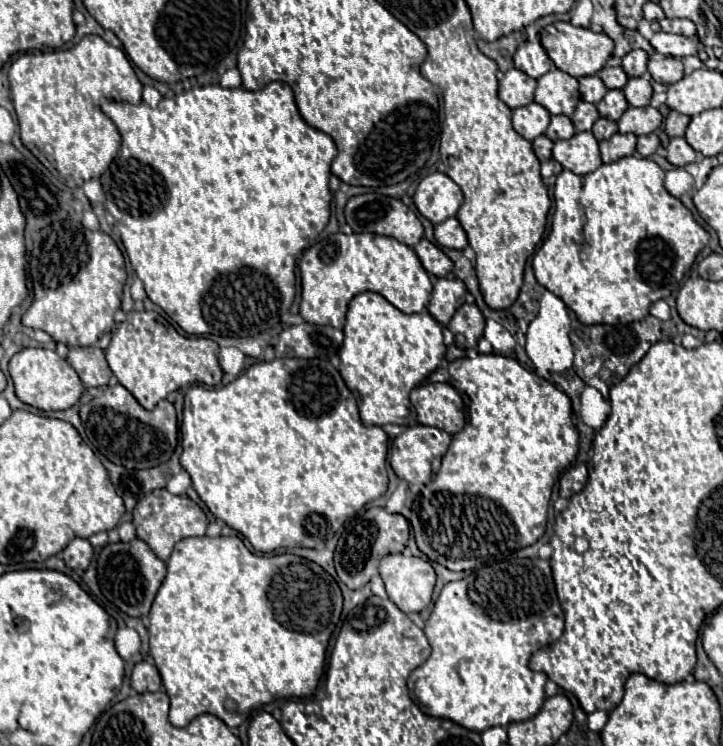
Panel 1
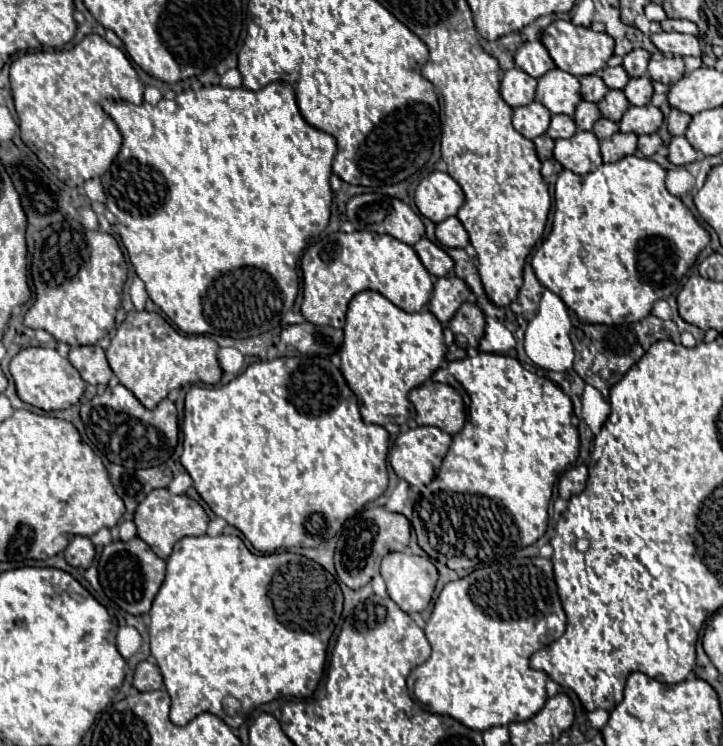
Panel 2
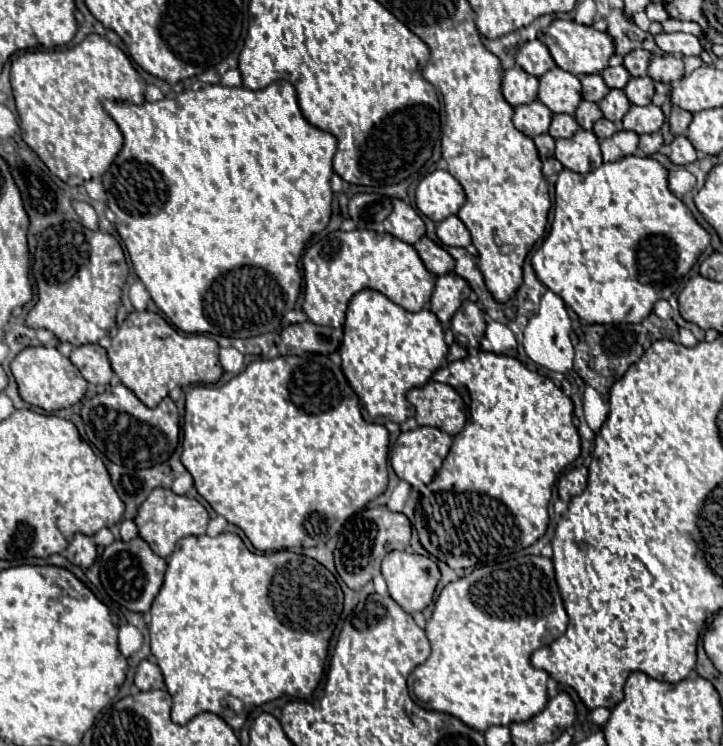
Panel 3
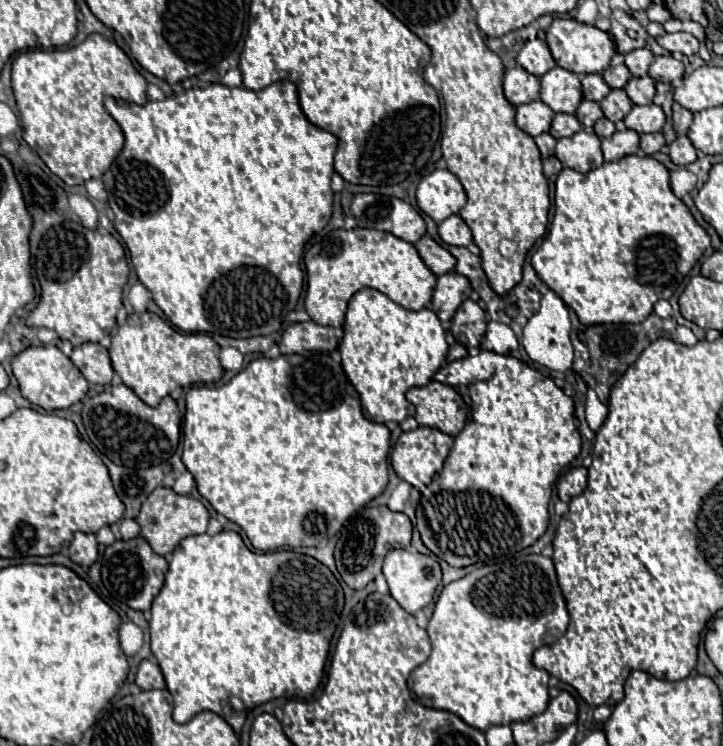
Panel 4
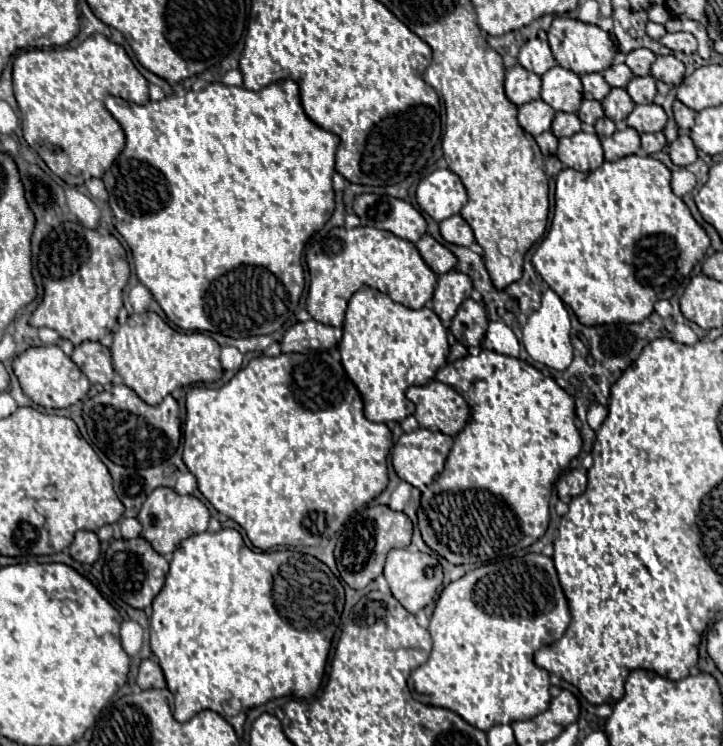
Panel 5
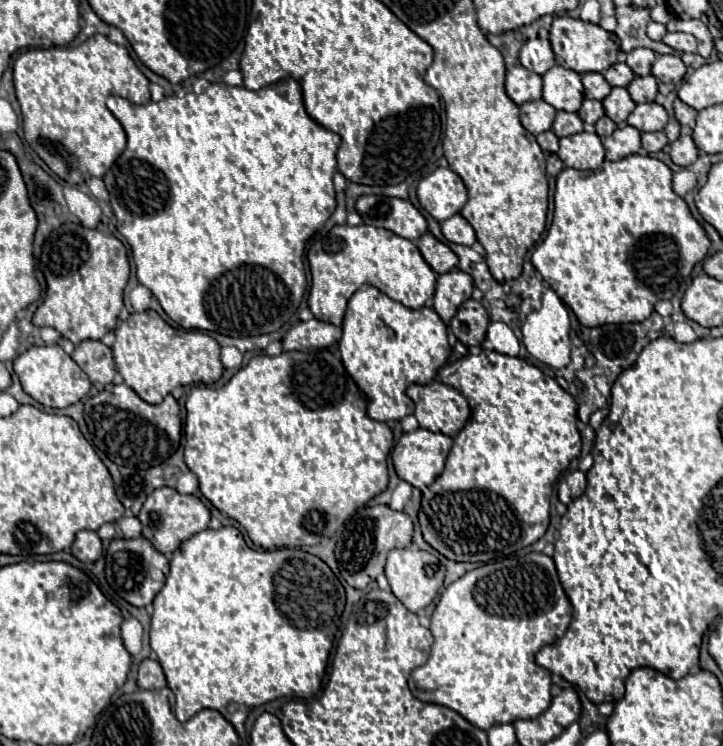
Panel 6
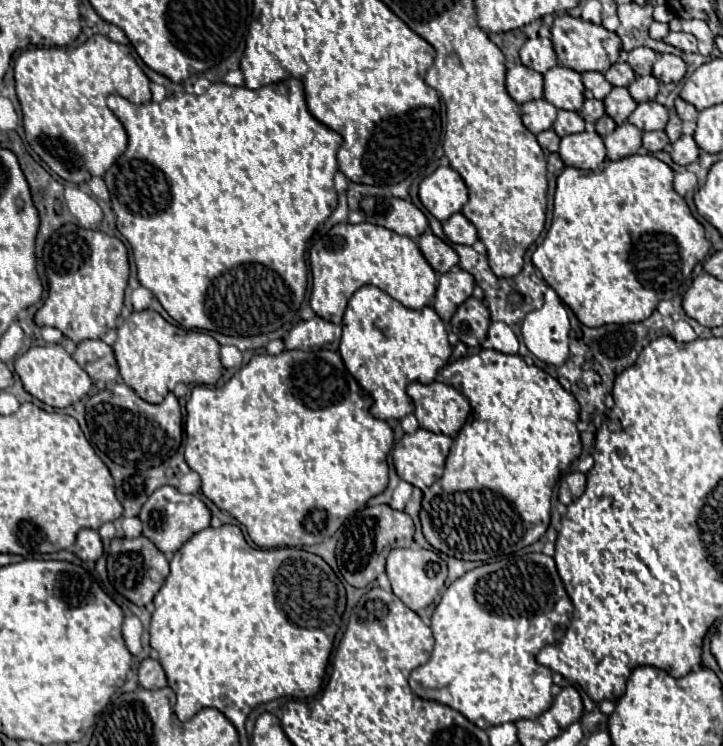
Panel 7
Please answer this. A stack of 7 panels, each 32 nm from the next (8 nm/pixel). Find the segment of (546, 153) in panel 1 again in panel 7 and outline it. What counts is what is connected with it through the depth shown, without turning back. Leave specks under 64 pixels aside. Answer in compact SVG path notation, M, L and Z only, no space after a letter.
M544 130L538 134L538 142L542 146L544 152L558 152L558 144L560 144L560 136L554 130Z

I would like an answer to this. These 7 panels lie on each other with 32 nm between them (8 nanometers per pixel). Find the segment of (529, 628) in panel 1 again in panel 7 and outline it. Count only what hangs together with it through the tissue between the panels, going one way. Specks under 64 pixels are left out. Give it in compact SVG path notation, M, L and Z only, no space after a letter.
M528 552L524 556L512 556L512 558L502 558L502 560L496 560L496 562L490 562L490 564L482 564L470 572L466 572L462 578L458 578L456 582L452 582L446 592L442 594L442 600L440 604L436 606L434 614L432 614L432 632L434 632L434 638L436 638L436 644L434 644L434 650L432 650L432 656L426 664L418 666L412 674L410 674L410 686L412 690L424 698L424 700L436 700L436 702L442 702L454 710L458 710L460 714L464 714L472 724L476 724L478 728L486 730L490 726L498 726L498 724L504 724L504 722L516 722L516 720L522 720L522 718L538 718L542 712L546 712L550 706L552 706L552 670L538 664L536 662L536 654L546 646L546 644L554 644L558 642L568 624L570 624L570 618L572 618L572 600L570 596L566 594L564 590L564 584L558 576L558 570L556 570L556 564L554 564L554 558L542 554L542 552Z

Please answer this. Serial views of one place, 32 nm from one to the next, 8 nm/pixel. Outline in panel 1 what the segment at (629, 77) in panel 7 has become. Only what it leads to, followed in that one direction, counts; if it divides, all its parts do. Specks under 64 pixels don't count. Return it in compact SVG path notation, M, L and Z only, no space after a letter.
M620 66L618 68L602 68L598 72L598 76L602 78L602 82L608 88L624 88L626 82L628 82L628 76L626 76L626 72Z

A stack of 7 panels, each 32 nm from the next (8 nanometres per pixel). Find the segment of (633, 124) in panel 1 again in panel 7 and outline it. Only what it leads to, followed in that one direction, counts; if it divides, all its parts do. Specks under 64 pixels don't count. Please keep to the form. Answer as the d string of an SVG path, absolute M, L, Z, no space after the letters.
M642 102L628 118L630 124L638 126L640 130L664 130L668 122L668 110L658 102Z

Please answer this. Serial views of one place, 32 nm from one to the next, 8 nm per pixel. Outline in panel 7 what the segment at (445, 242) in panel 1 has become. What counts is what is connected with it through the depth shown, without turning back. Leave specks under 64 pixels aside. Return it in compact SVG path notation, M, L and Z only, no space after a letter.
M460 212L452 214L442 226L444 226L446 236L452 242L456 242L456 244L468 244L468 246L472 246L478 240L474 224L464 214L460 214Z

